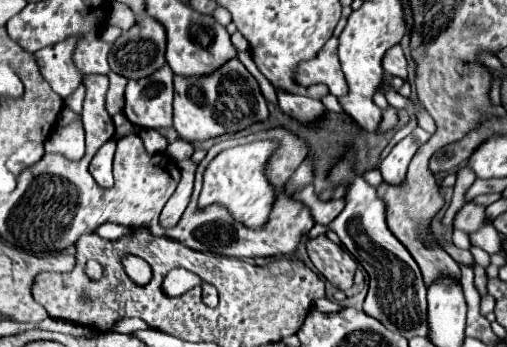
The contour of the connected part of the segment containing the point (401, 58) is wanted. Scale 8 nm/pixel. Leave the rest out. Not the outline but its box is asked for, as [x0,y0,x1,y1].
[382,45,408,79]

